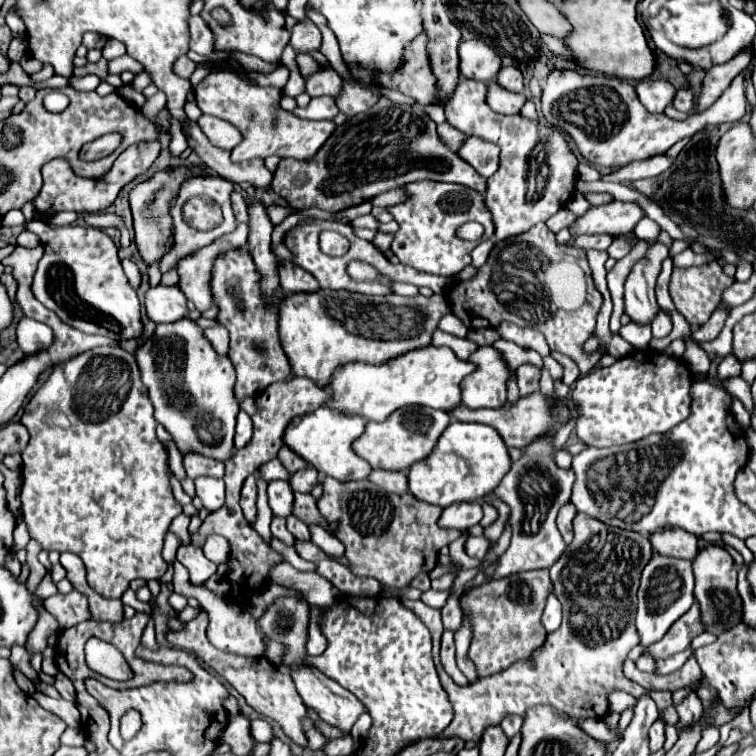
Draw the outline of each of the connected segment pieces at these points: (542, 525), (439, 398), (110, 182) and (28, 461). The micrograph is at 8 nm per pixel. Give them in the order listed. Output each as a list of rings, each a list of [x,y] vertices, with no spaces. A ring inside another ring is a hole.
[[[544,438],[538,442],[532,442],[526,448],[526,456],[522,456],[518,462],[512,464],[510,474],[502,480],[502,486],[498,486],[496,496],[504,500],[512,510],[512,542],[508,550],[500,556],[498,568],[494,578],[504,578],[506,574],[516,574],[524,570],[538,570],[538,568],[550,568],[566,550],[566,544],[556,528],[556,514],[562,504],[570,500],[572,484],[574,484],[574,472],[572,470],[558,470],[552,462],[552,438]]]
[[[436,346],[412,350],[410,354],[394,358],[382,366],[354,362],[334,372],[334,378],[328,386],[334,394],[334,402],[328,402],[326,406],[346,410],[348,414],[362,414],[362,418],[374,422],[382,422],[394,410],[412,404],[450,412],[462,402],[460,382],[474,370],[476,364],[456,358],[456,354],[452,354],[450,348],[436,348]]]
[[[142,142],[142,146],[130,146],[128,150],[124,150],[114,166],[102,176],[102,178],[82,178],[82,176],[76,176],[70,166],[66,166],[66,162],[60,160],[54,160],[54,162],[48,162],[44,168],[42,168],[42,176],[44,176],[44,184],[42,184],[42,190],[40,194],[32,200],[34,202],[34,208],[38,214],[42,216],[54,216],[58,212],[64,212],[64,210],[74,210],[74,212],[100,212],[100,210],[106,210],[118,196],[118,192],[130,182],[134,180],[136,176],[144,174],[150,164],[158,158],[158,152],[160,152],[160,142]]]
[[[102,346],[102,348],[92,348],[88,352],[82,352],[70,360],[64,360],[56,364],[48,376],[48,380],[40,386],[40,390],[32,396],[32,400],[26,404],[26,412],[20,418],[20,422],[28,428],[30,432],[30,442],[26,450],[22,452],[22,512],[28,522],[30,536],[36,538],[44,550],[56,550],[56,552],[72,552],[82,558],[88,570],[88,584],[92,590],[106,598],[120,598],[128,584],[134,578],[160,578],[166,572],[166,562],[162,558],[162,544],[164,544],[164,534],[168,532],[172,520],[182,512],[182,506],[176,502],[170,486],[170,470],[168,470],[168,456],[160,440],[156,438],[156,420],[154,420],[154,408],[148,398],[148,390],[140,380],[140,370],[136,364],[134,354],[114,348],[114,346]]]

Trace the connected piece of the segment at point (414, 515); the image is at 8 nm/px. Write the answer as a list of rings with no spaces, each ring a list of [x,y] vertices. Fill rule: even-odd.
[[[324,478],[324,494],[318,500],[318,510],[326,522],[336,526],[334,536],[346,546],[346,560],[352,574],[358,578],[372,576],[380,584],[394,588],[406,588],[416,574],[430,572],[436,566],[440,548],[462,534],[462,530],[438,526],[442,506],[422,502],[412,494],[390,494],[370,480],[338,482],[336,478]]]

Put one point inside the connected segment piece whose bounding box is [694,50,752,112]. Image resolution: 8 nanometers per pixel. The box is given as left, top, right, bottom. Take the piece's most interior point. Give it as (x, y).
(718, 78)

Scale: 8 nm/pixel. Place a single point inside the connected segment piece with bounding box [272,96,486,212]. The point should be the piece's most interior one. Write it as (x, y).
(391, 144)

